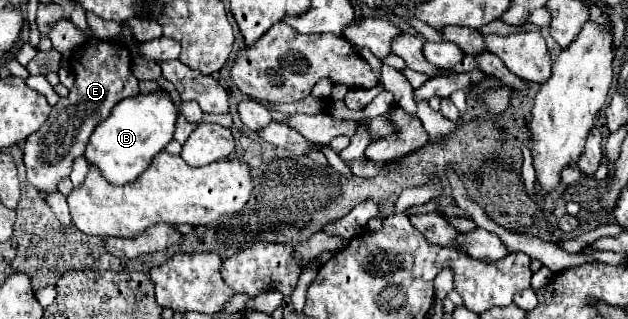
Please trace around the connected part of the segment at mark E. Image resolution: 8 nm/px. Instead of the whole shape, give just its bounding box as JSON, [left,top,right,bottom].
[23,39,139,193]

